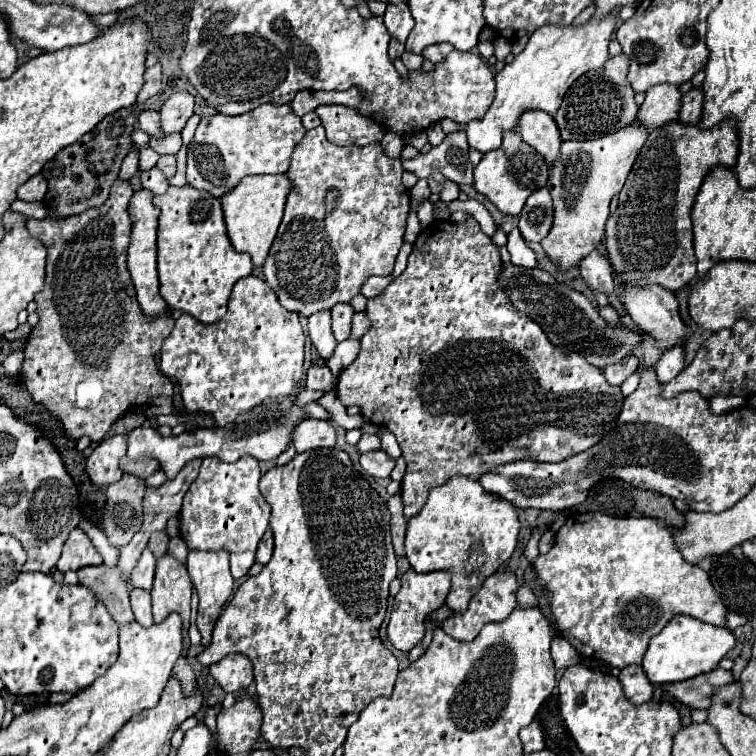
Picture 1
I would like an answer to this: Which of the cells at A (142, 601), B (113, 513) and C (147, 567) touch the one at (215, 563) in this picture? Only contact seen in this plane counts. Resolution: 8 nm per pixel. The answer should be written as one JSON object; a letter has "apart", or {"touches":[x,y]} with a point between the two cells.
{"A":"apart","B":"apart","C":"apart"}

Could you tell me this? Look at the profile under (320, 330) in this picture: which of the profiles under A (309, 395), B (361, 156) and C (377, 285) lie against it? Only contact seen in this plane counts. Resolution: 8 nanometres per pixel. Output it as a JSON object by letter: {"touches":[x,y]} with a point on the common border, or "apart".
{"A":"apart","B":{"touches":[318,311]},"C":"apart"}

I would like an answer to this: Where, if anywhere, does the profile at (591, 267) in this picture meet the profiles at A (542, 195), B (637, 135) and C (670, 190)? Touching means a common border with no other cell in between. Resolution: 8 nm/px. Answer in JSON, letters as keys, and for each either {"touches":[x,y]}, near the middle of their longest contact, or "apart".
{"A":"apart","B":{"touches":[584,256]},"C":{"touches":[611,271]}}

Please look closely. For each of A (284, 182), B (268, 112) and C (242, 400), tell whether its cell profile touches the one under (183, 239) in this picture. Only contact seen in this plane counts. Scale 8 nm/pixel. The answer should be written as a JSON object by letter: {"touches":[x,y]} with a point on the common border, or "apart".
{"A":{"touches":[230,239]},"B":{"touches":[203,190]},"C":{"touches":[226,309]}}

